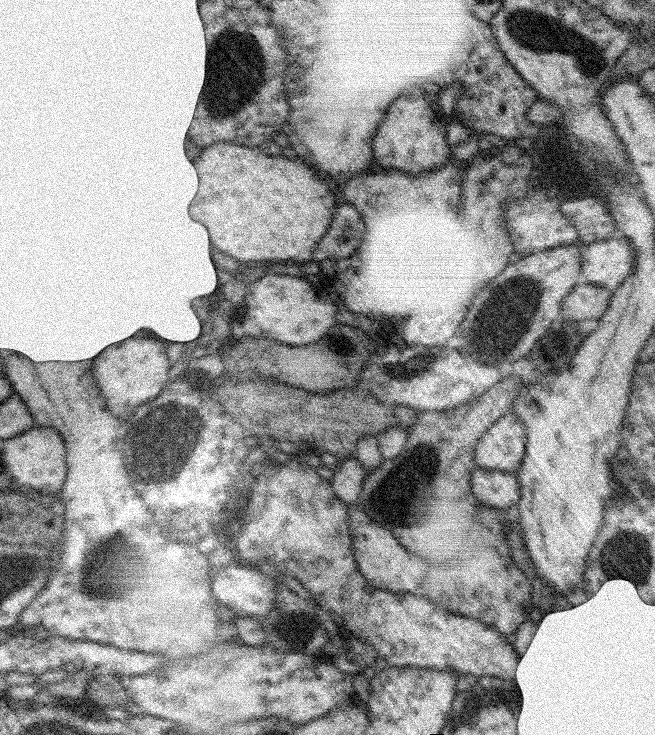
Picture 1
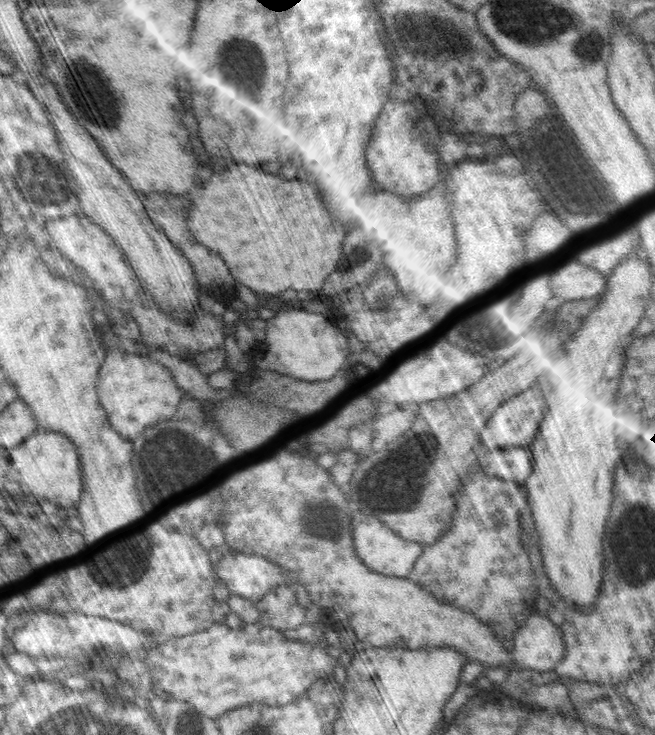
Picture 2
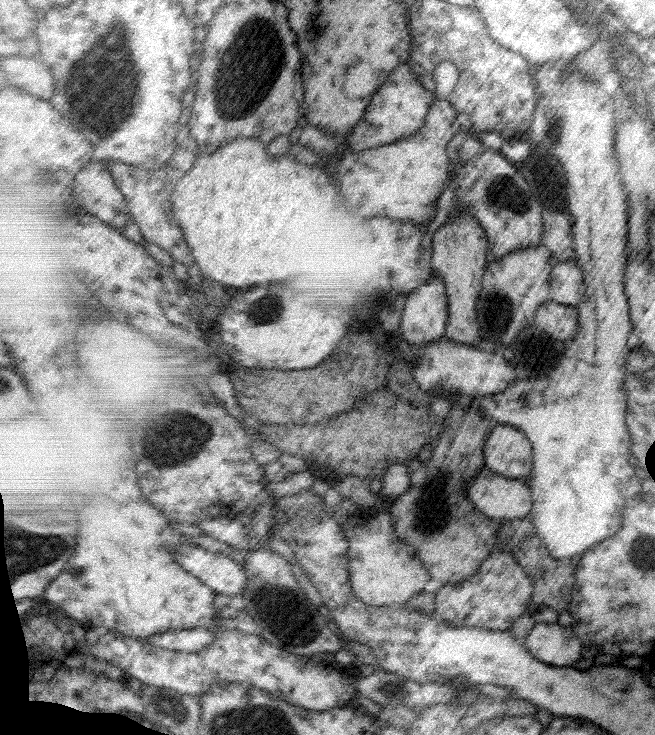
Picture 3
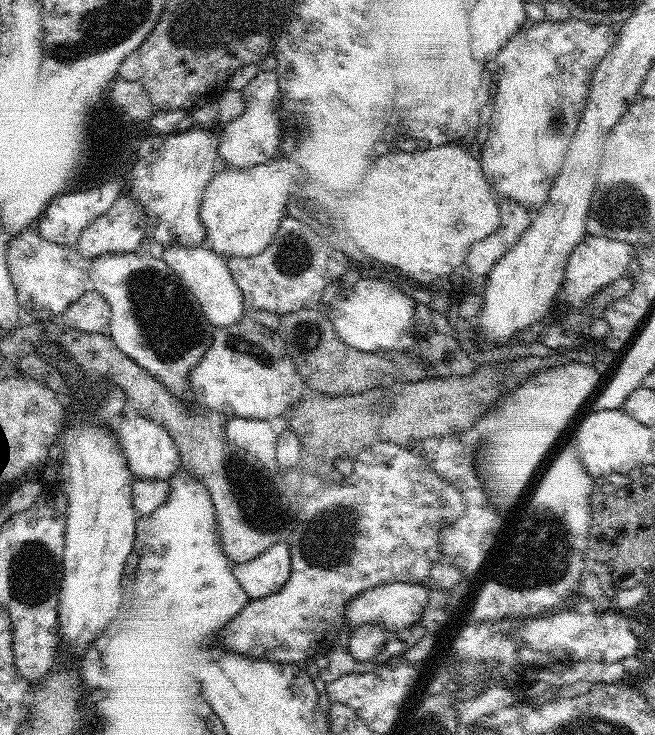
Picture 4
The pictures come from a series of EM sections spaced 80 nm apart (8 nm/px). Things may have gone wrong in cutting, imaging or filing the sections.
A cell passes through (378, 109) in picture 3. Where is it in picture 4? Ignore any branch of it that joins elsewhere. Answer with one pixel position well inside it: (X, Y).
(251, 139)

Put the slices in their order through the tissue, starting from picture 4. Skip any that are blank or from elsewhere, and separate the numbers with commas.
4, 2, 1, 3

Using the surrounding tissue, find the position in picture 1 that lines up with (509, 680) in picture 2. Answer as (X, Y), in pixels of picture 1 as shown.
(506, 679)

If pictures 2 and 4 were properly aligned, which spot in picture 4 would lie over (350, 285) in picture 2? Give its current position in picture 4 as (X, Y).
(326, 242)

